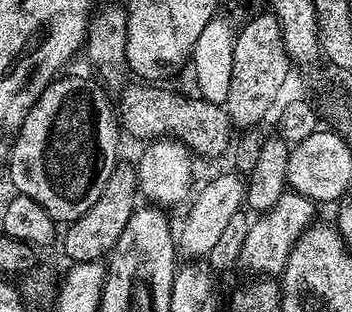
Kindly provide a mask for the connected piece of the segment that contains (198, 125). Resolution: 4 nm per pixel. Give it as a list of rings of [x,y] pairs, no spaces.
[[[135,81],[120,90],[117,117],[126,136],[129,134],[135,139],[145,139],[144,141],[167,138],[179,140],[196,156],[209,159],[230,150],[233,126],[224,106],[209,103],[195,95],[185,97],[163,88],[167,87]]]

